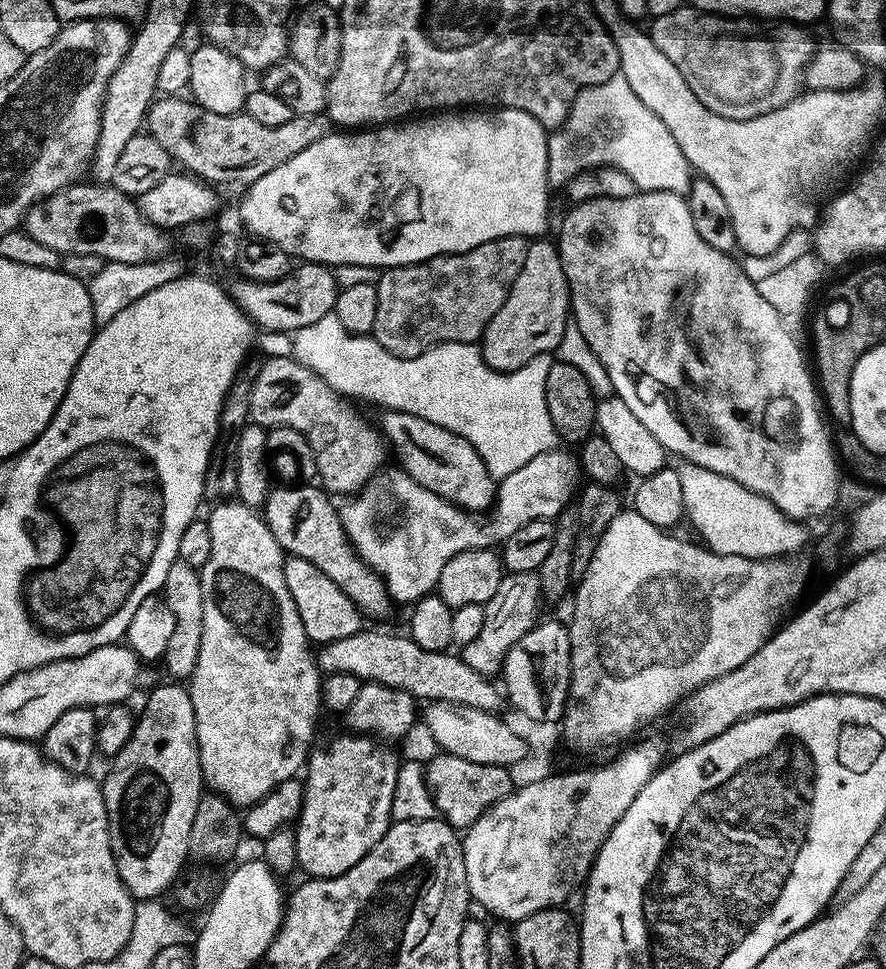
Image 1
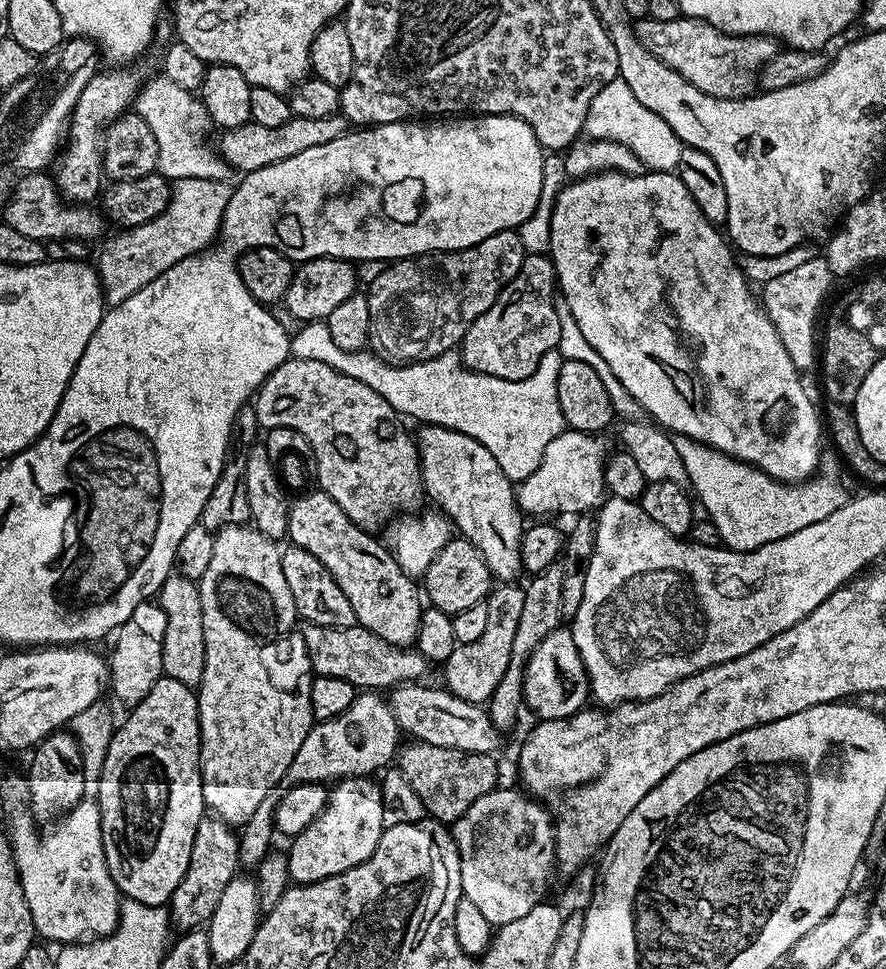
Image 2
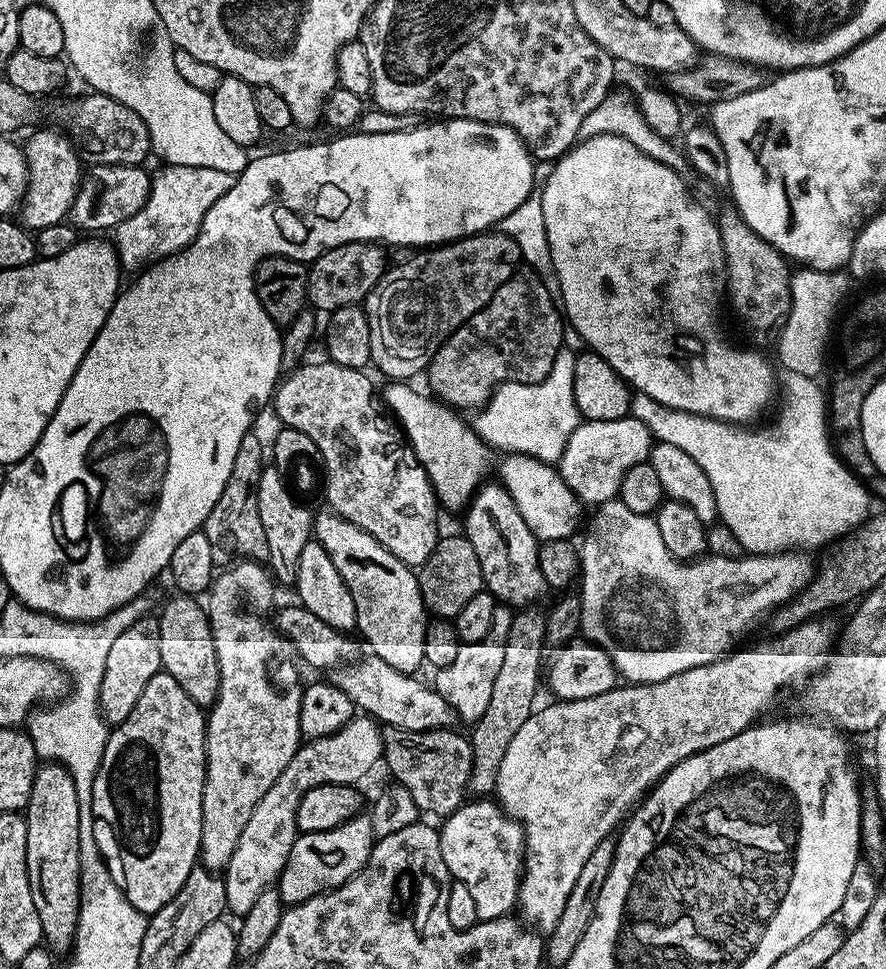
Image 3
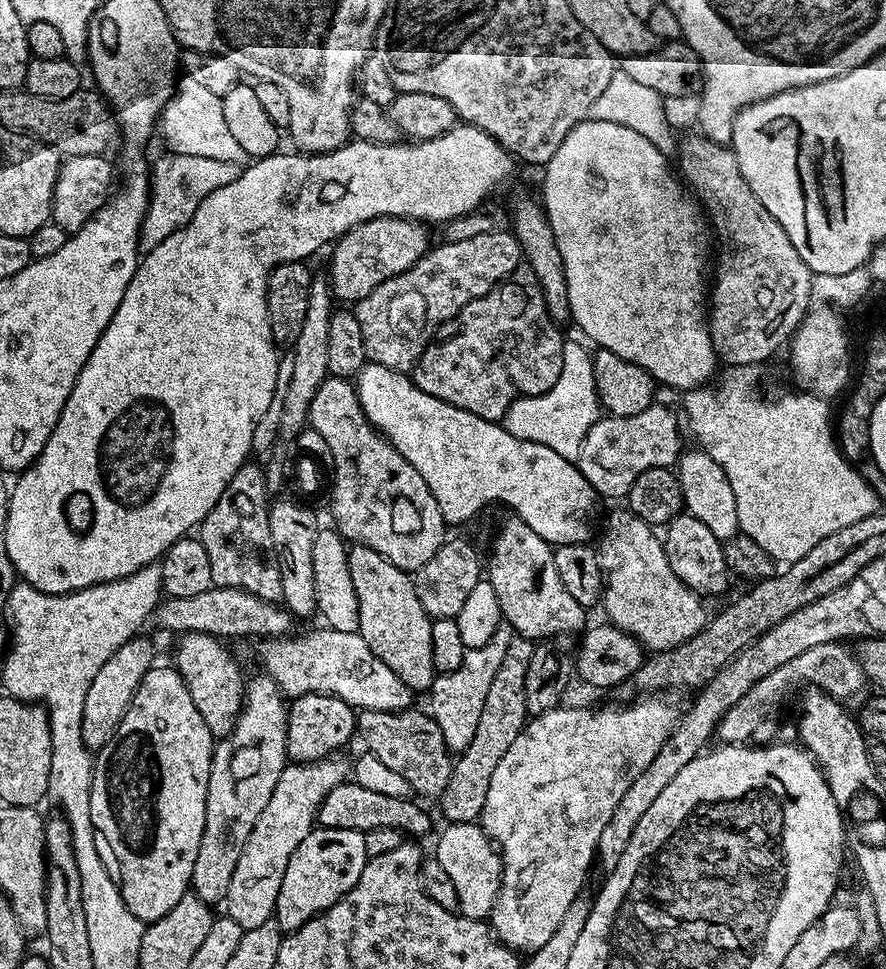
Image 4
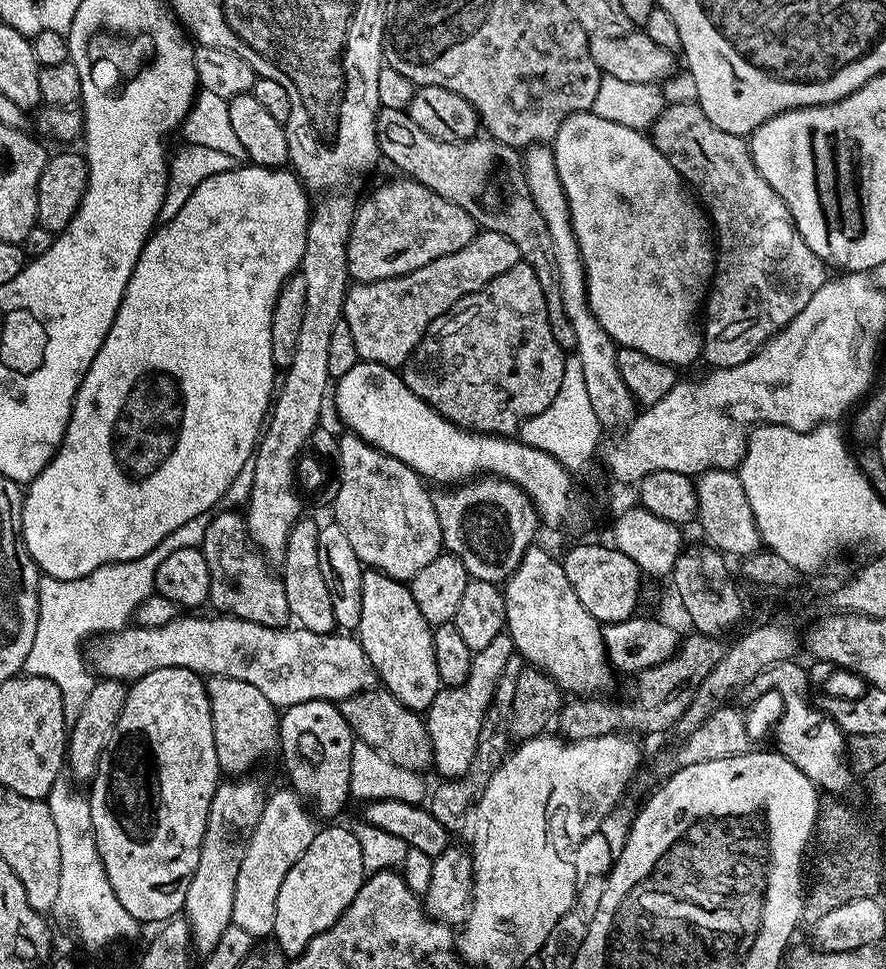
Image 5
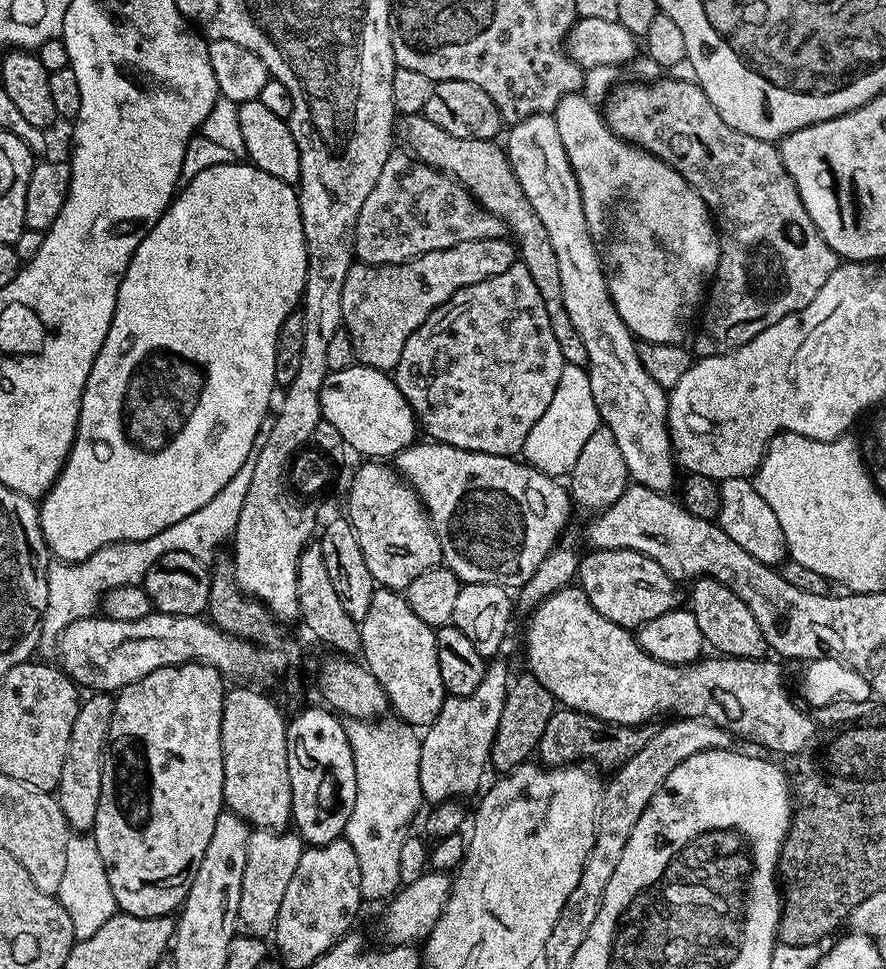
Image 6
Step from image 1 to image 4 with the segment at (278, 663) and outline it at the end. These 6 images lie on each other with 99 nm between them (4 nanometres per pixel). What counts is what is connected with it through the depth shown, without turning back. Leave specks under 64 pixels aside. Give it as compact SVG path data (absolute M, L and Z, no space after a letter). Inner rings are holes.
M257 674L253 680L251 677L247 681L244 708L236 717L232 732L215 745L210 766L210 782L206 790L206 826L202 830L202 842L198 842L198 858L194 862L190 885L191 891L207 904L219 905L219 900L221 903L227 897L230 878L234 878L234 866L238 866L238 858L242 858L246 838L250 838L250 830L254 830L258 814L266 810L266 802L270 802L270 794L274 794L274 786L278 786L278 778L282 778L284 765L289 763L288 710L289 705L280 687L269 676Z

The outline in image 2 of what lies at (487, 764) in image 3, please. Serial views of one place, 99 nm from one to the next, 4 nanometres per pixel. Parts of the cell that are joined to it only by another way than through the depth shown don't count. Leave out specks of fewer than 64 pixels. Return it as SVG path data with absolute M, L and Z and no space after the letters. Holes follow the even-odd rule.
M557 562L546 566L546 570L535 573L529 580L532 581L523 585L522 615L518 618L518 630L514 634L514 646L510 649L510 666L506 666L506 674L502 674L502 682L498 682L498 690L494 690L494 694L488 699L486 705L488 717L492 719L494 726L501 730L514 727L516 719L520 716L520 708L522 712L525 707L524 671L528 665L530 654L534 654L534 650L538 650L538 642L542 642L542 638L546 638L546 634L550 634L555 628L561 627L562 621L565 619L562 614L562 563Z

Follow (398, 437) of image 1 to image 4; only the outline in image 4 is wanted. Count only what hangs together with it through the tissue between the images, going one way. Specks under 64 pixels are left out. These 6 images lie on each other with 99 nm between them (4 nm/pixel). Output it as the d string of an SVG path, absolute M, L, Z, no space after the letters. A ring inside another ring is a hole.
M512 514L497 530L492 540L492 557L486 560L486 579L490 586L494 586L494 594L498 594L501 617L515 635L525 636L533 642L564 634L560 632L579 633L585 627L585 605L574 602L566 586L562 586L562 578L558 578L558 570L554 566L553 551L553 545L538 538L526 522Z

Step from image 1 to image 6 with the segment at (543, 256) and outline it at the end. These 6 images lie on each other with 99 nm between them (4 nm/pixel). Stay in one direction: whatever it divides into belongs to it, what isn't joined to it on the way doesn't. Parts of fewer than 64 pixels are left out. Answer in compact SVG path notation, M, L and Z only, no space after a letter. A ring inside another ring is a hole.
M514 263L510 270L503 274L494 274L494 278L486 278L486 282L474 282L474 286L466 286L458 290L442 306L438 306L406 338L406 346L402 346L402 358L398 358L398 366L394 369L394 379L398 390L406 398L406 402L416 415L417 425L422 429L425 437L431 438L438 444L449 444L462 450L481 452L482 454L494 454L495 456L519 457L524 451L526 434L534 430L534 422L546 414L546 406L550 406L550 398L554 398L554 390L558 390L558 382L564 377L564 359L562 350L558 350L558 341L554 338L554 329L550 327L550 318L546 314L546 306L542 303L542 294L538 294L538 286L534 286L534 278L530 278L530 270L522 263Z

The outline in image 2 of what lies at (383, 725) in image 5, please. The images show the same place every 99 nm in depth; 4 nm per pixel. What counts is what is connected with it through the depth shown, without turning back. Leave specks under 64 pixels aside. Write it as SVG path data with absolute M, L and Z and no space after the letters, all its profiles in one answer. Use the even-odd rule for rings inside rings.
M418 740L405 743L399 749L398 767L406 782L410 782L414 794L422 798L425 813L431 819L451 826L470 810L470 806L474 806L474 802L478 802L478 798L482 798L482 794L490 794L497 787L500 768L496 765L496 758L490 752L454 750Z

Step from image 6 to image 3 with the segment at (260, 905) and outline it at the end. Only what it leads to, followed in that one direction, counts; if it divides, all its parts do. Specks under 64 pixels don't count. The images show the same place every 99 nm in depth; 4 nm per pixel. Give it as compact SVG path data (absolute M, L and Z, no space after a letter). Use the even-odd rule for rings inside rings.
M363 714L353 716L350 722L346 722L346 726L342 726L334 734L301 743L294 758L290 758L289 764L286 765L286 770L278 774L278 782L274 782L274 786L270 786L270 790L262 794L258 806L254 806L250 822L246 822L246 827L238 837L234 855L230 857L227 868L223 869L229 913L233 912L236 918L243 918L250 906L254 906L258 894L262 894L262 890L273 887L279 881L286 866L286 858L290 858L290 850L298 835L296 811L306 790L314 790L314 786L323 784L359 785L359 780L376 763L381 763L383 755L384 733L381 725L372 717Z

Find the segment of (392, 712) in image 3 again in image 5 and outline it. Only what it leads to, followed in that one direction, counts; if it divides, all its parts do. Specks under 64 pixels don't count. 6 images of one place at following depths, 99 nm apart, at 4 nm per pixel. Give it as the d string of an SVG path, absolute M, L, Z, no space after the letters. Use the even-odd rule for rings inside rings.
M180 614L175 620L166 622L166 626L154 626L153 628L137 628L129 626L122 629L120 632L106 632L103 635L98 635L95 638L87 641L86 644L86 659L95 675L106 680L122 680L131 682L142 678L146 674L150 674L154 670L162 670L163 668L185 668L191 672L207 674L208 676L225 676L226 678L238 678L238 682L250 682L250 686L262 690L262 694L266 694L266 698L270 698L270 702L277 708L283 710L294 706L298 702L310 702L311 700L331 700L339 702L346 698L365 691L377 683L378 677L376 671L372 669L372 663L366 658L366 654L362 650L359 639L352 634L314 634L310 630L299 626L289 626L286 628L271 628L265 624L258 622L246 622L237 616L226 616L223 614L212 614L209 620L203 620L202 617L196 616L200 614Z

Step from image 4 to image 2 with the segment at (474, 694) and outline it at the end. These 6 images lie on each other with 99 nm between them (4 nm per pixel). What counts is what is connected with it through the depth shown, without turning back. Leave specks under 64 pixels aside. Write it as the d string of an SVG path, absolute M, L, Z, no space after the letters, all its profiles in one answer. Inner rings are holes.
M500 582L486 597L487 625L475 642L457 644L454 654L444 661L443 683L447 691L453 692L471 704L487 705L488 699L498 690L506 666L510 666L510 649L514 646L514 634L518 630L518 618L522 615L523 587L516 582Z

